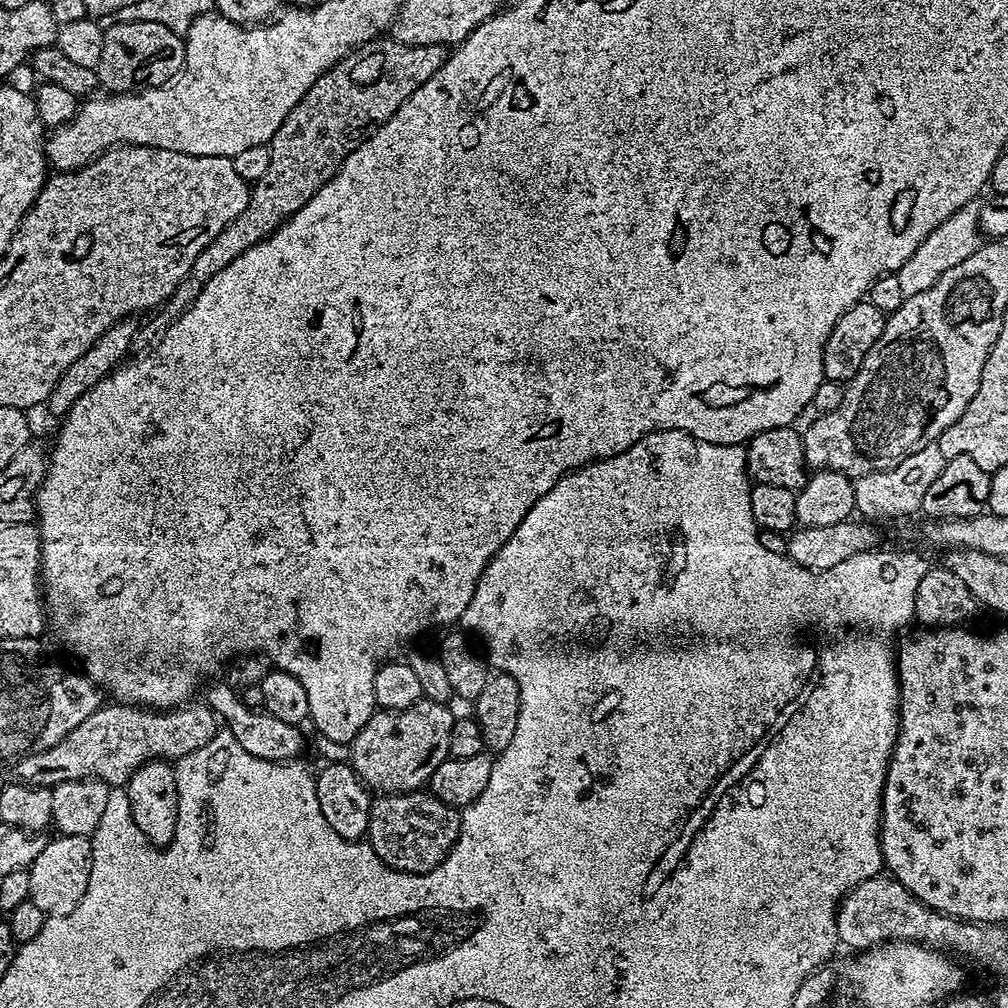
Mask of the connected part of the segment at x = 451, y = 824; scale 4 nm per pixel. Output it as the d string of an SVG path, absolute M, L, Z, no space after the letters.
M430 791L389 792L377 795L372 801L366 840L372 845L374 854L378 854L380 861L388 868L413 874L431 874L450 854L459 833L460 812L446 802L440 801Z

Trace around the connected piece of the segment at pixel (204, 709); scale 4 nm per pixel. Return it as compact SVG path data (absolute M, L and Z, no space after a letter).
M119 702L105 703L97 712L90 714L86 722L74 726L74 730L70 730L62 742L50 746L50 750L35 752L16 761L15 779L31 782L41 788L89 778L99 778L109 786L127 785L128 779L146 762L178 761L186 754L198 750L198 746L206 746L206 742L216 736L216 713L207 703L196 703L189 702L167 710Z

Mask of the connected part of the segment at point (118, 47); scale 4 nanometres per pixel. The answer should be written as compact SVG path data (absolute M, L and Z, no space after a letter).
M160 22L117 23L105 29L102 55L95 67L99 85L112 94L131 94L167 84L175 79L184 67L184 41L179 33L170 30L168 26L163 26Z

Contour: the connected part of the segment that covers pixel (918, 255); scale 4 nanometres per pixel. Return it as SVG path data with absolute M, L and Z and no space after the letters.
M979 199L972 200L966 206L962 206L950 218L946 218L940 225L924 239L922 246L906 258L906 262L894 273L898 278L898 283L902 286L902 294L905 298L914 294L922 294L922 290L930 290L950 266L958 266L970 254L974 254L982 243L982 233L980 230L980 210L982 204Z

